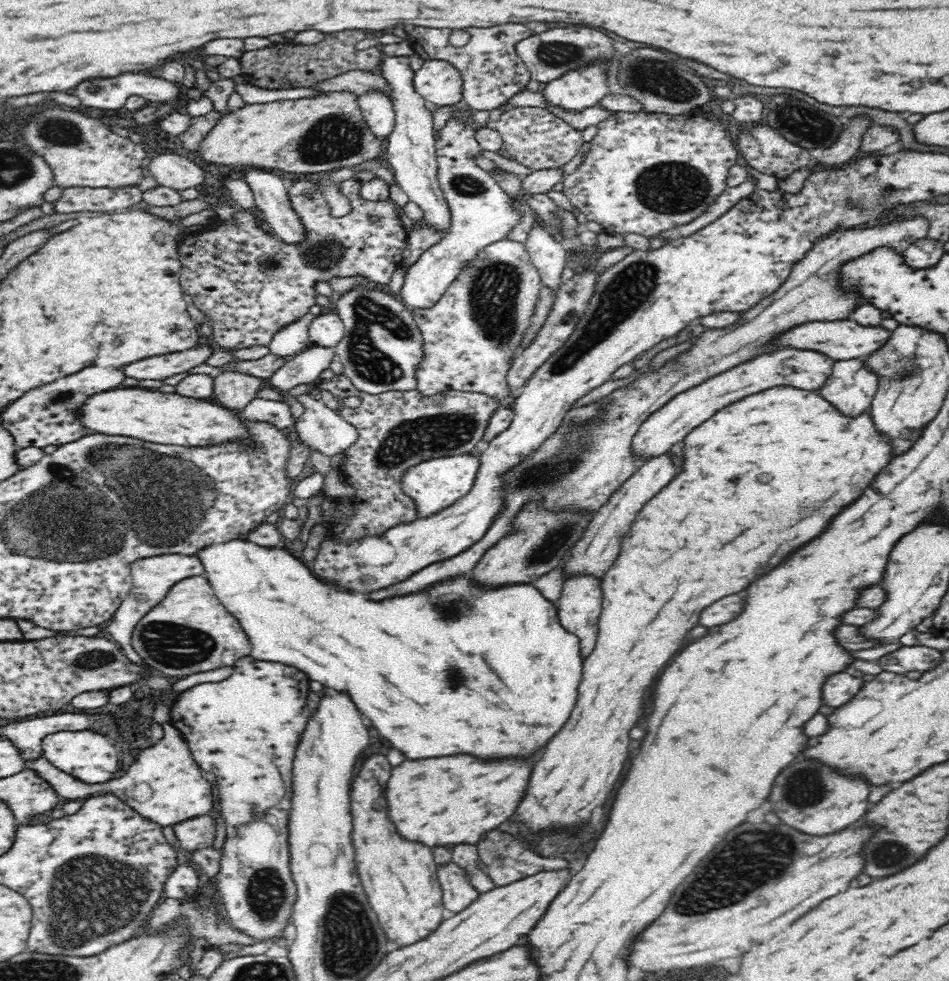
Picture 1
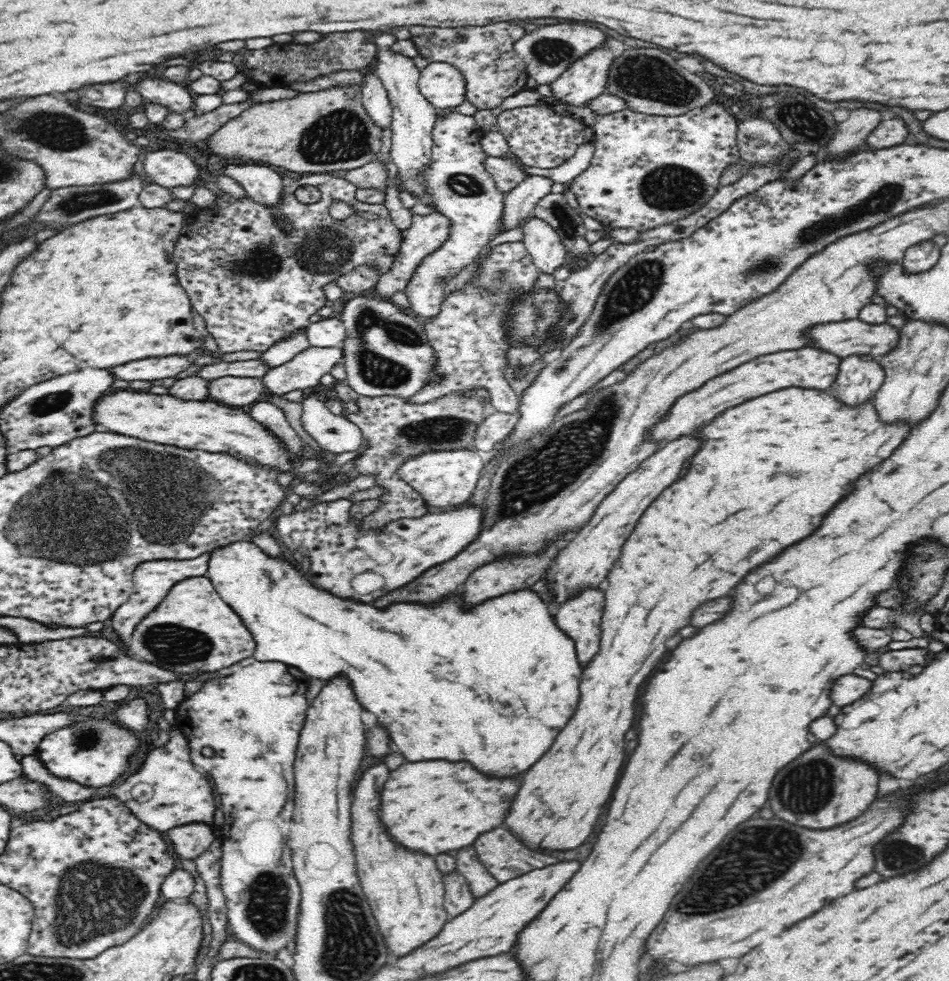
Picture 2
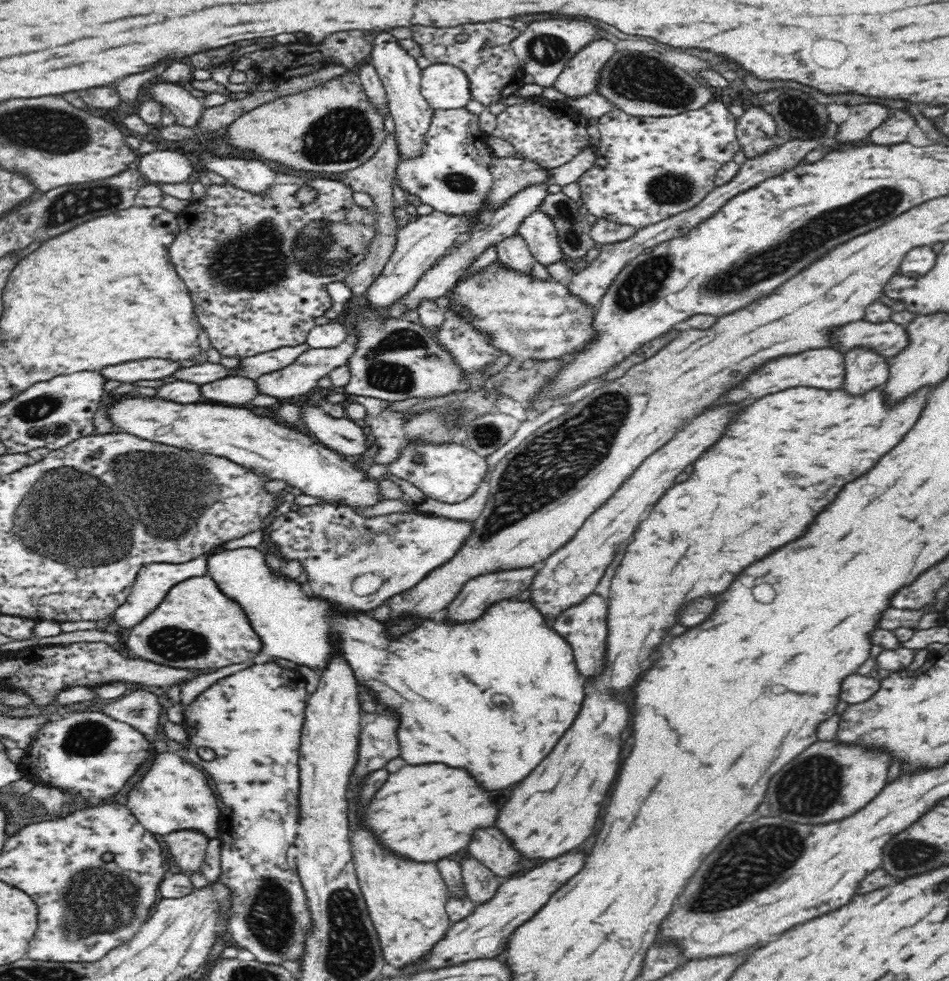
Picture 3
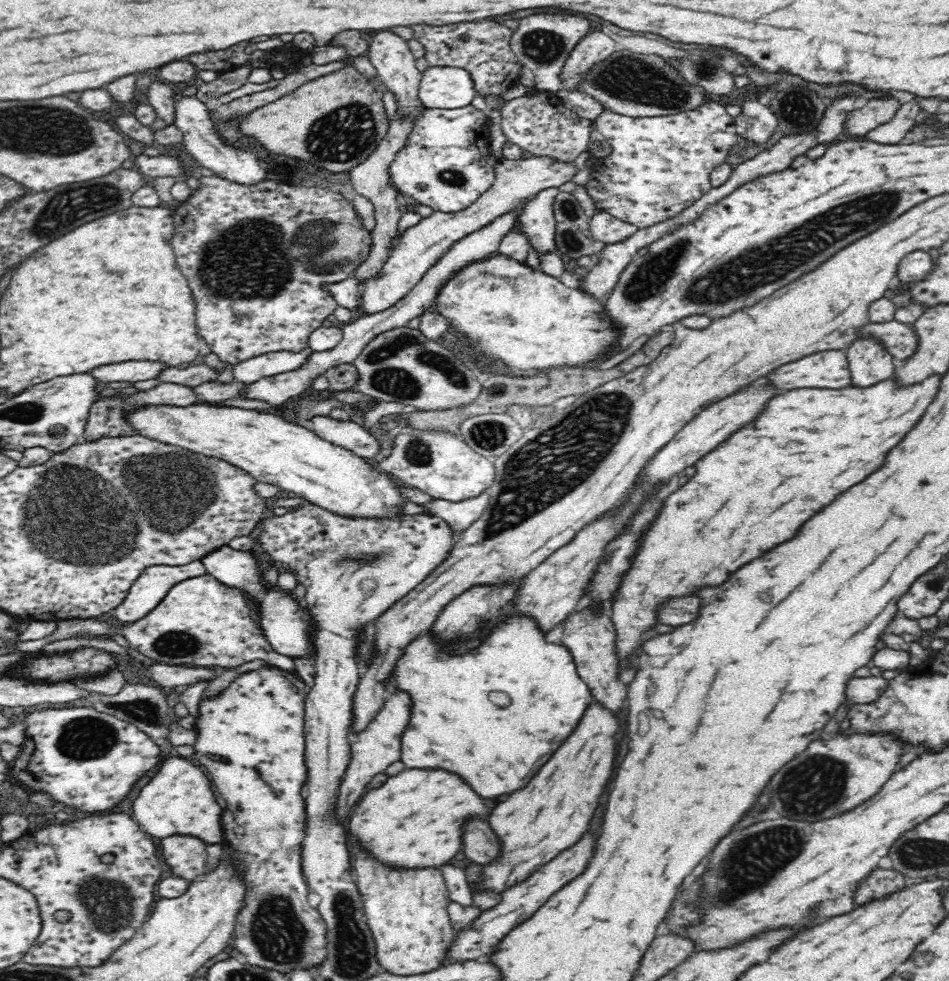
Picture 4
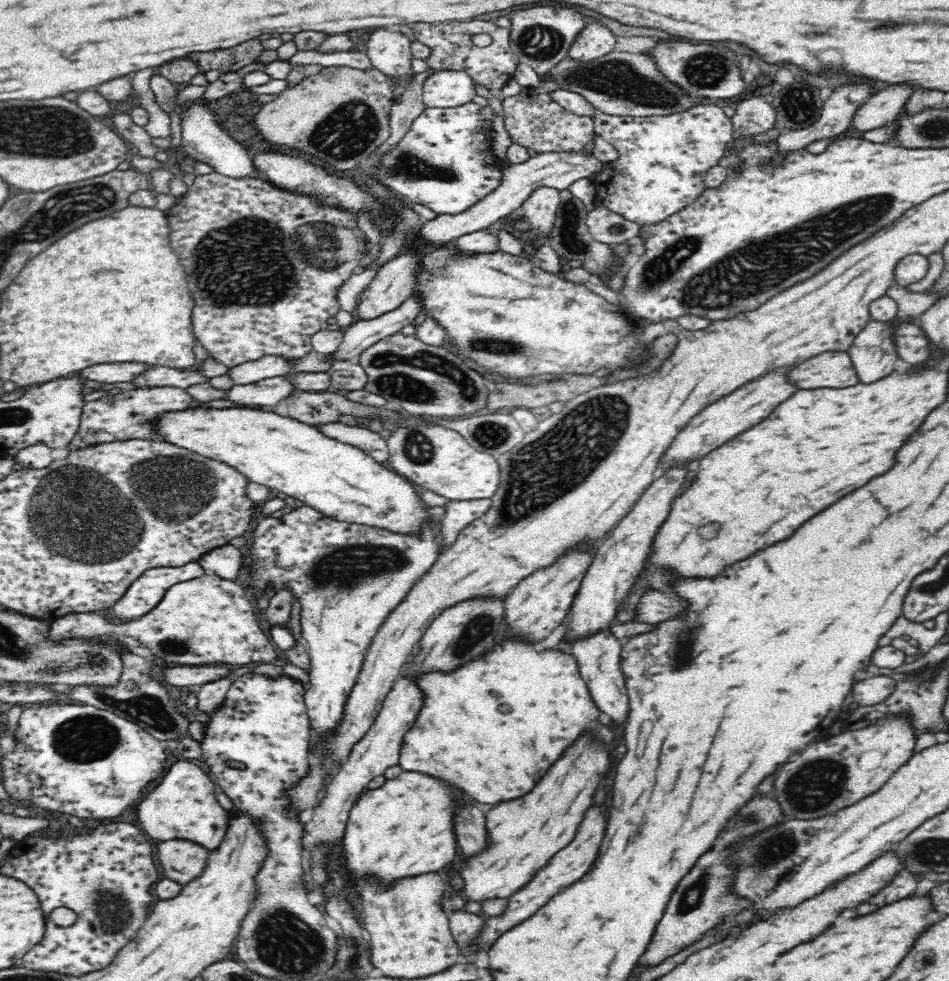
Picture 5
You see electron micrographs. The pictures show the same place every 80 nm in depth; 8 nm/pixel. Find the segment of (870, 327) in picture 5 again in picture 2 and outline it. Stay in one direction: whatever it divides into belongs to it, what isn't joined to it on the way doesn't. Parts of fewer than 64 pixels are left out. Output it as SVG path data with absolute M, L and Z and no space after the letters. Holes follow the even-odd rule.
M850 355L841 359L830 394L846 406L860 406L874 398L884 380L884 371L870 355Z

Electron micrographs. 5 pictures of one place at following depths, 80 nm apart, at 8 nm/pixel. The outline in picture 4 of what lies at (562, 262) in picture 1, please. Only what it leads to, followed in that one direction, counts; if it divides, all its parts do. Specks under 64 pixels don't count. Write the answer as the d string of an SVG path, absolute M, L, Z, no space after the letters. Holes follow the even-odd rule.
M556 186L541 190L519 214L516 232L524 234L529 246L538 253L540 259L548 256L548 253L558 252L552 202L560 191Z

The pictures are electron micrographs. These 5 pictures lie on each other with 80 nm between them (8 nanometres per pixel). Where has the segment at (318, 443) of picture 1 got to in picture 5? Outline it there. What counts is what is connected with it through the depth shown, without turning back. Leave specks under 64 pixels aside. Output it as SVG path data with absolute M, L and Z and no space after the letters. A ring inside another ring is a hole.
M338 421L318 424L317 428L327 437L362 449L379 463L384 464L390 456L387 440L378 435L378 427L346 425Z

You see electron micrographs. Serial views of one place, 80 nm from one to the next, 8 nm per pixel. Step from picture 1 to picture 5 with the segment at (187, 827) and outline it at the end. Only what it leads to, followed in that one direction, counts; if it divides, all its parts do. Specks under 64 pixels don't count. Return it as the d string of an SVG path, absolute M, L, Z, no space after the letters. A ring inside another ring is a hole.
M176 838L160 841L156 848L165 878L180 884L185 885L198 878L208 862L209 851L190 840Z

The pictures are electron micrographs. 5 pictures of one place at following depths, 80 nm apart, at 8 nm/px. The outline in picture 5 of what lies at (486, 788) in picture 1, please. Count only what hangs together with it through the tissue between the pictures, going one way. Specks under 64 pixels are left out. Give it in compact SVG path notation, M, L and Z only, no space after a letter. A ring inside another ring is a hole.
M402 772L398 778L366 790L350 810L348 828L341 840L350 878L362 882L364 874L374 874L382 884L390 884L398 878L443 869L456 856L454 812L462 800L476 804L460 788L418 772Z

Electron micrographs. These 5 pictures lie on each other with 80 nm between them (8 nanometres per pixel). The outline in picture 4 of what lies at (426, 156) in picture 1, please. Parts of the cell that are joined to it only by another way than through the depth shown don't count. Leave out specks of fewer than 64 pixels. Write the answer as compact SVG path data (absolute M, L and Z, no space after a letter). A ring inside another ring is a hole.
M379 31L369 43L369 49L366 56L377 70L377 76L380 83L386 87L387 91L392 92L396 104L396 116L404 117L412 121L412 126L428 109L418 98L419 84L422 78L422 72L418 70L415 63L415 56L408 48L408 43L404 38L393 34L391 31Z

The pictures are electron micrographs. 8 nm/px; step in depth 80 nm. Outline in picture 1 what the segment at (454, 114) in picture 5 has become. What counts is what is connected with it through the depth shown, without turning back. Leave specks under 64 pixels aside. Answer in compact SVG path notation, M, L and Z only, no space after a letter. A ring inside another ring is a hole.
M460 119L447 121L446 126L440 132L440 139L435 142L438 180L450 207L452 224L450 234L446 234L440 243L430 246L430 249L427 249L420 259L408 268L398 299L409 309L431 308L445 294L448 284L461 274L462 268L469 264L478 255L478 252L493 243L506 239L514 227L521 222L522 213L513 205L514 199L504 192L504 189L498 185L496 179L488 171L472 161L474 156L480 156L480 149L481 146L474 139L474 129L470 125L464 125Z

